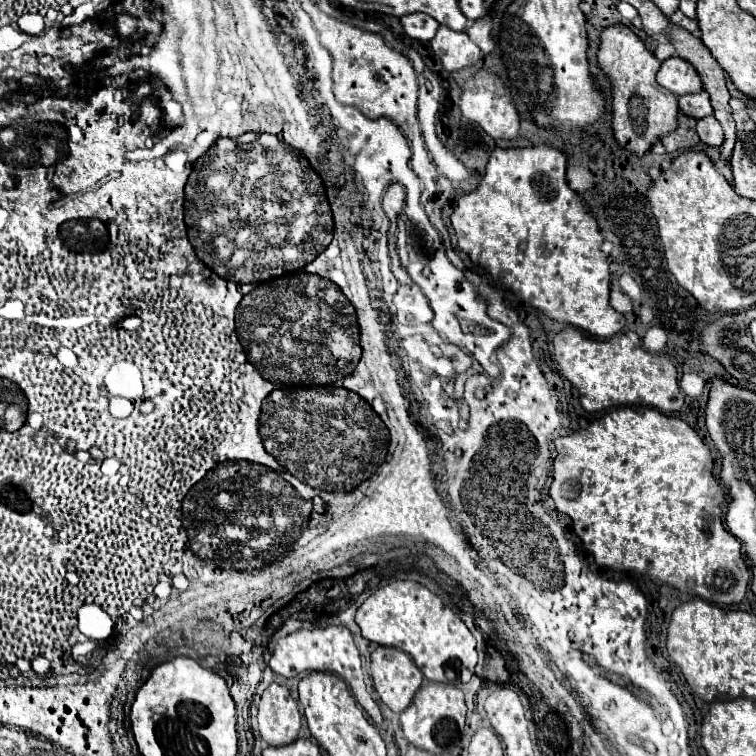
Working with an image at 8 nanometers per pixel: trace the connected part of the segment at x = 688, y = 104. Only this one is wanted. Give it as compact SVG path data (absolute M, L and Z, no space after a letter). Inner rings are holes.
M706 91L700 93L690 93L690 95L682 95L678 97L678 105L680 111L694 117L694 119L702 119L712 115L712 103L710 103L710 95Z

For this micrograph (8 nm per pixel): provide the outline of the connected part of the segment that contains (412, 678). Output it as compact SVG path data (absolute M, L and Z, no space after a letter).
M378 647L370 659L380 701L392 711L402 713L422 685L422 671L414 665L410 655L394 647Z

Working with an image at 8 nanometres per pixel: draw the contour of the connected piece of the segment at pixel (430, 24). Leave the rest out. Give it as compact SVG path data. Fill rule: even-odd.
M410 13L404 15L400 21L406 35L418 41L430 41L436 35L436 29L440 27L440 23L426 13Z

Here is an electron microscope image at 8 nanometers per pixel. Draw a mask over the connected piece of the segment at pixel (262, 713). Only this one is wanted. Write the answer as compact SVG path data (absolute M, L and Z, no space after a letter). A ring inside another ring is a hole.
M272 683L258 705L260 737L268 745L288 745L298 737L300 713L290 691L278 683Z

